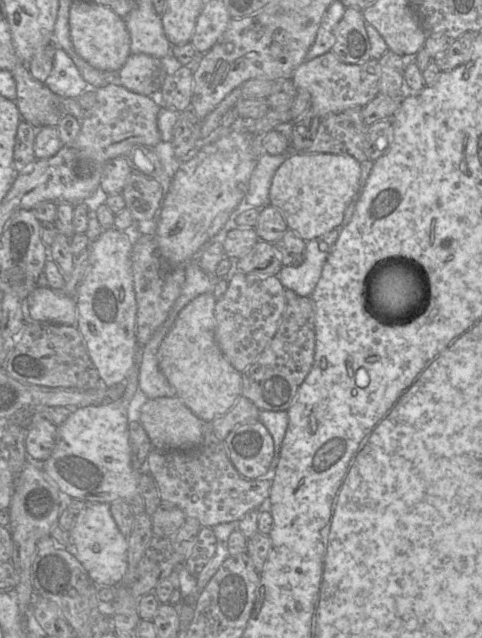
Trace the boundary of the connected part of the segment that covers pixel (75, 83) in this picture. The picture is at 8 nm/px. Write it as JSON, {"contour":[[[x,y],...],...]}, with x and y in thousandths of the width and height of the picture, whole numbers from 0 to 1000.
{"contour":[[[124,74],[112,80],[110,105],[91,132],[124,154],[160,154],[185,135],[147,89]]]}

